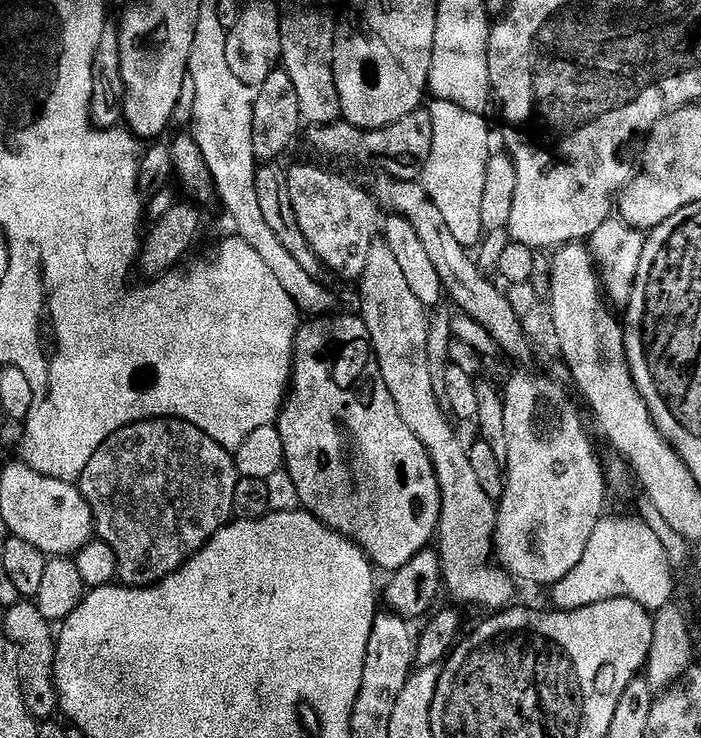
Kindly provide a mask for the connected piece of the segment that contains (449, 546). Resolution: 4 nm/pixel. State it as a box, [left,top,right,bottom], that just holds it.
[358,238,516,614]

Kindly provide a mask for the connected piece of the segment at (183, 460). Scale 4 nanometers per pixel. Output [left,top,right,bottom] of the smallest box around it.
[78,418,242,588]

